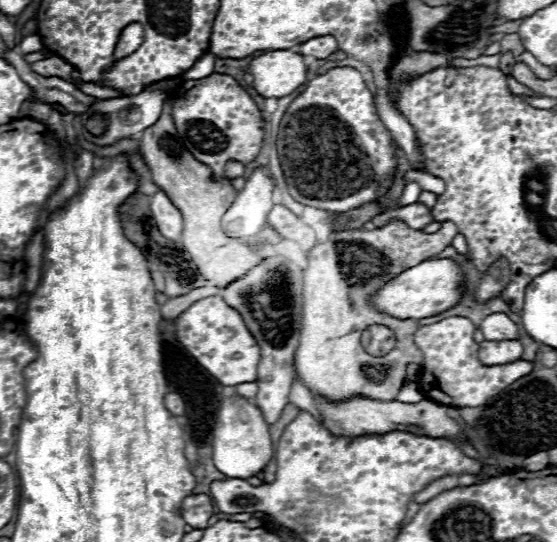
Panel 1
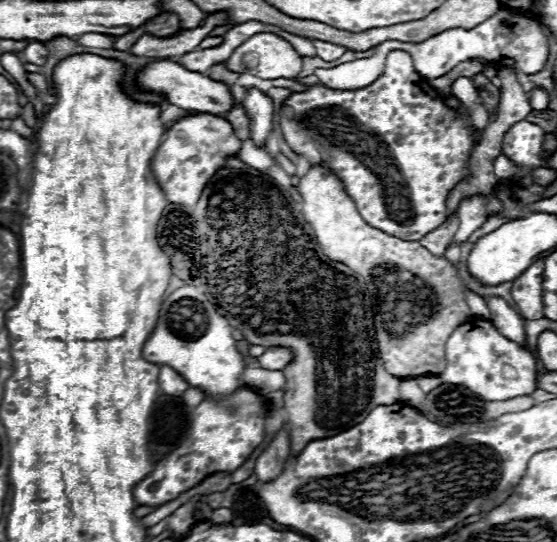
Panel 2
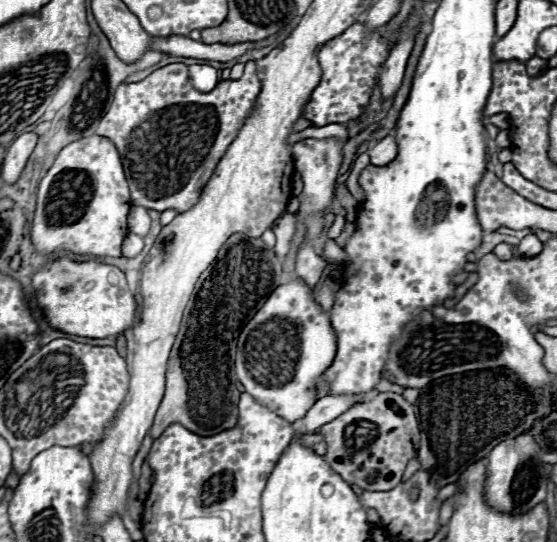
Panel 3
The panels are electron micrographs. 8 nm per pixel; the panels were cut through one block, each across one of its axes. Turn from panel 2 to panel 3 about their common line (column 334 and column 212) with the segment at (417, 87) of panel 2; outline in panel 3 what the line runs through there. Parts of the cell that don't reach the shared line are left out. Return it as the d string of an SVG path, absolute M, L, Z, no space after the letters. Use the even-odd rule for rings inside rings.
M246 62L246 70L240 80L220 80L218 86L208 94L202 94L192 88L186 64L168 64L164 68L158 68L140 82L118 86L114 102L108 114L102 118L96 134L106 136L116 144L126 180L130 184L132 204L158 212L176 210L178 214L182 214L190 210L198 202L220 158L226 154L228 146L234 142L242 124L254 110L260 90L262 84L256 76L254 62Z

